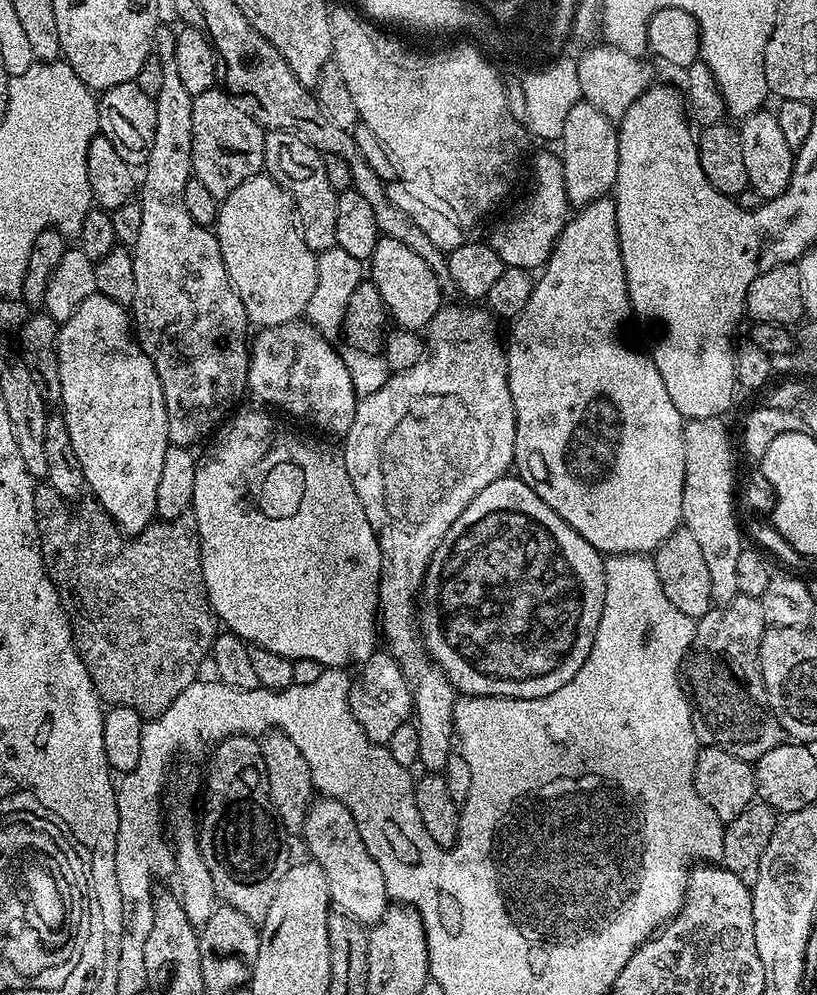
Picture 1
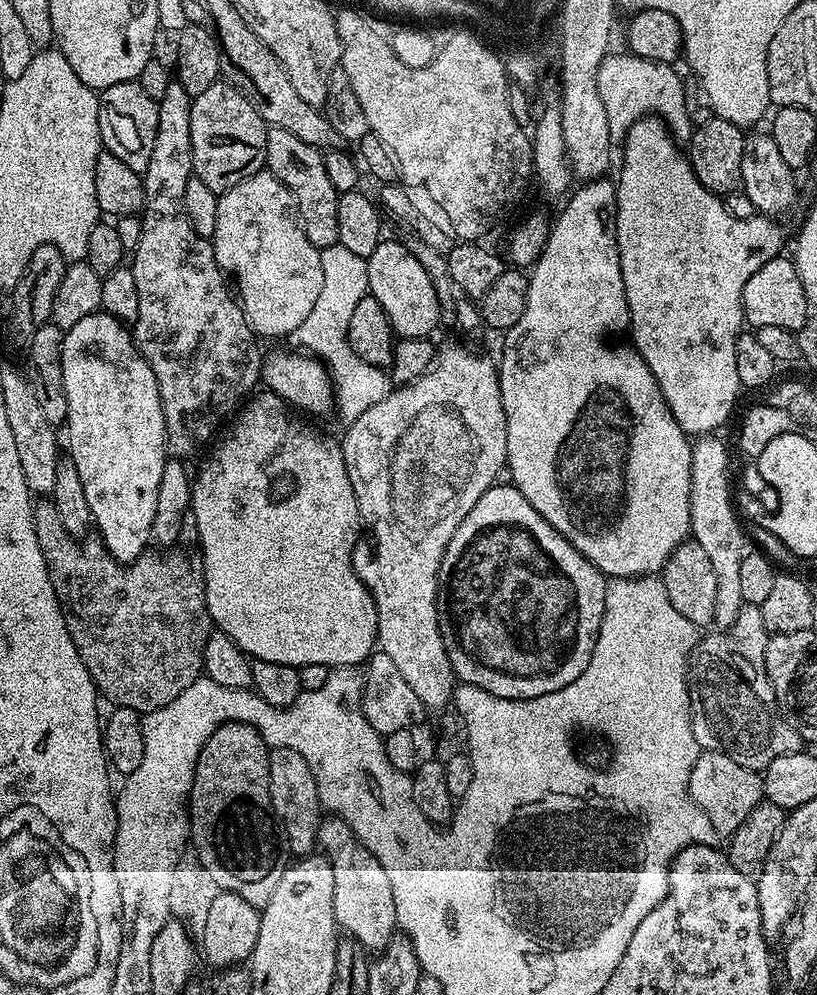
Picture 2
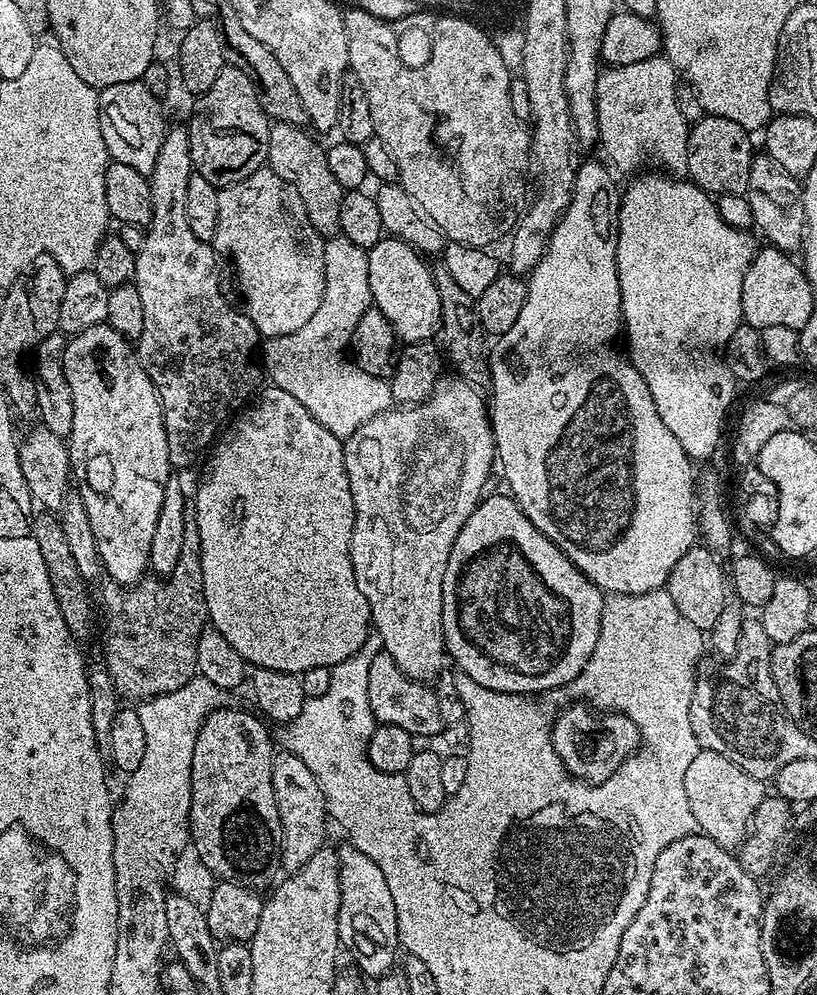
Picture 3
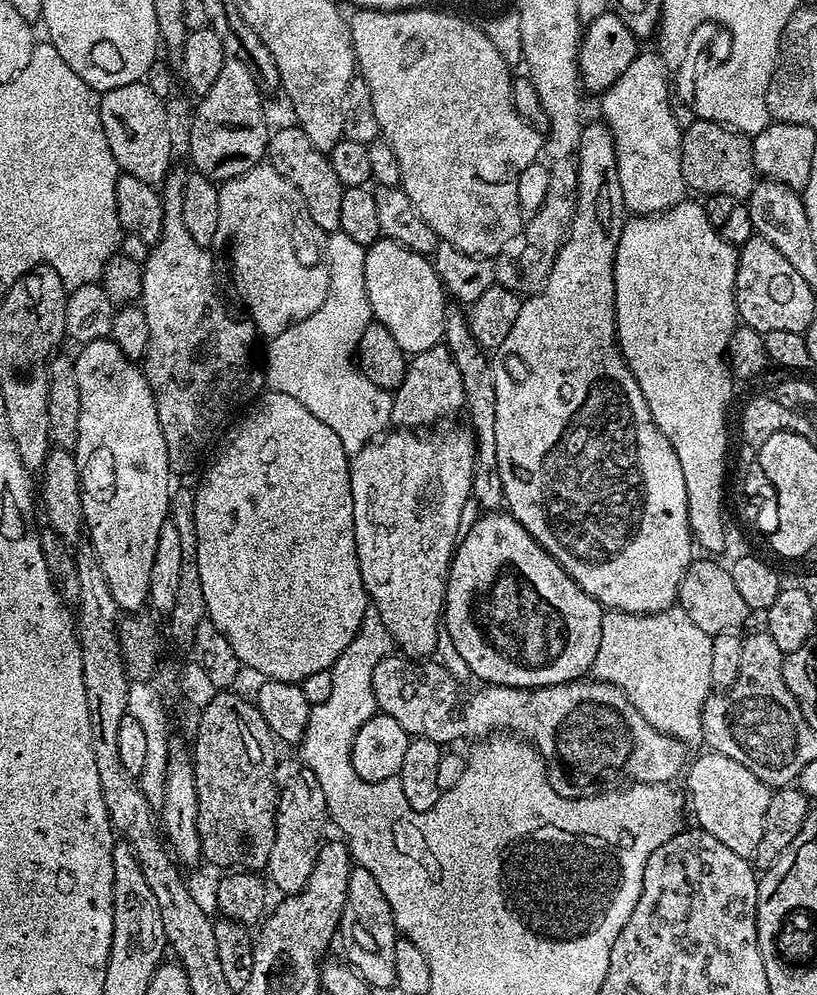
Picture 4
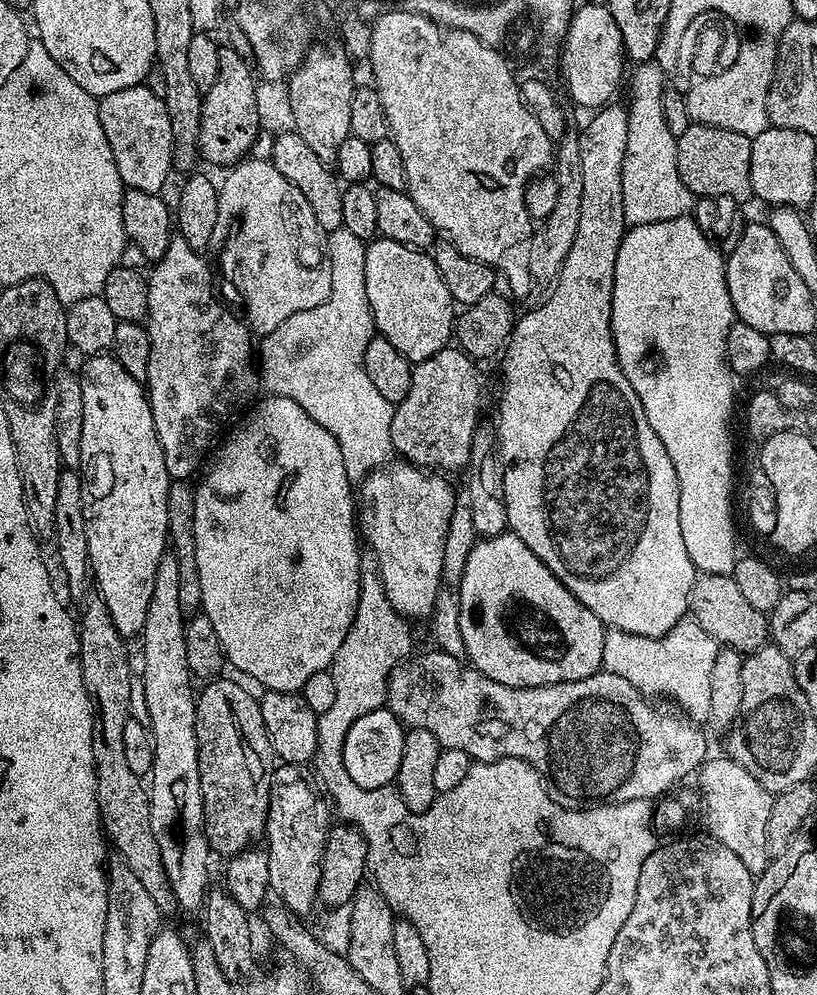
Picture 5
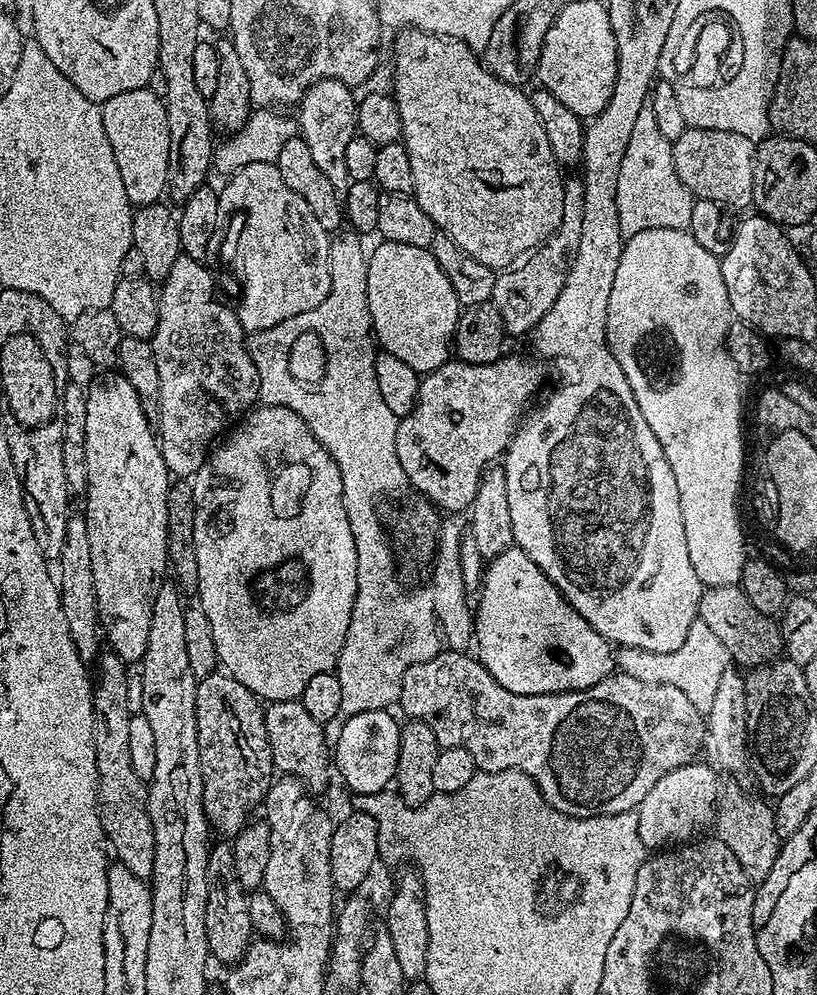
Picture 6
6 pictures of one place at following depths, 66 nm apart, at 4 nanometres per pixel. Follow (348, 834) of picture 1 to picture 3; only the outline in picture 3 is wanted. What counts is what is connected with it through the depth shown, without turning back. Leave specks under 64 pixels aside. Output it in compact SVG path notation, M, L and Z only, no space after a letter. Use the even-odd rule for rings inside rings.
M344 842L336 848L340 866L340 909L338 910L338 934L340 943L352 955L351 963L359 968L368 978L379 978L397 967L396 952L401 951L398 934L398 918L394 910L394 898L390 898L390 886L386 886L386 878L382 870L362 850L358 850L351 842Z

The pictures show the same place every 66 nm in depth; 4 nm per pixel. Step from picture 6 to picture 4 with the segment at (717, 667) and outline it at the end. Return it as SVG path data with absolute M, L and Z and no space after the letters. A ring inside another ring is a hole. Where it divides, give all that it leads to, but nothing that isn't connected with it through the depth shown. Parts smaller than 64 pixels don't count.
M673 606L667 612L614 612L605 611L602 618L602 642L598 646L598 658L594 658L591 675L622 689L634 702L634 706L660 732L684 741L685 745L703 741L702 710L713 691L710 678L710 646L712 637L707 636L680 607Z

